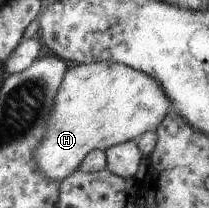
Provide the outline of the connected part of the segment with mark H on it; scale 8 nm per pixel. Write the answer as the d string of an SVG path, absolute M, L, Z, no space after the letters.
M94 61L91 63L69 64L64 72L62 82L54 96L54 104L50 116L46 120L46 130L42 134L40 144L32 150L32 160L52 182L62 182L68 174L78 169L78 164L84 154L98 149L104 152L109 146L139 137L143 132L154 131L166 112L172 109L172 104L164 90L156 80L146 76L144 72L126 66L122 63Z

